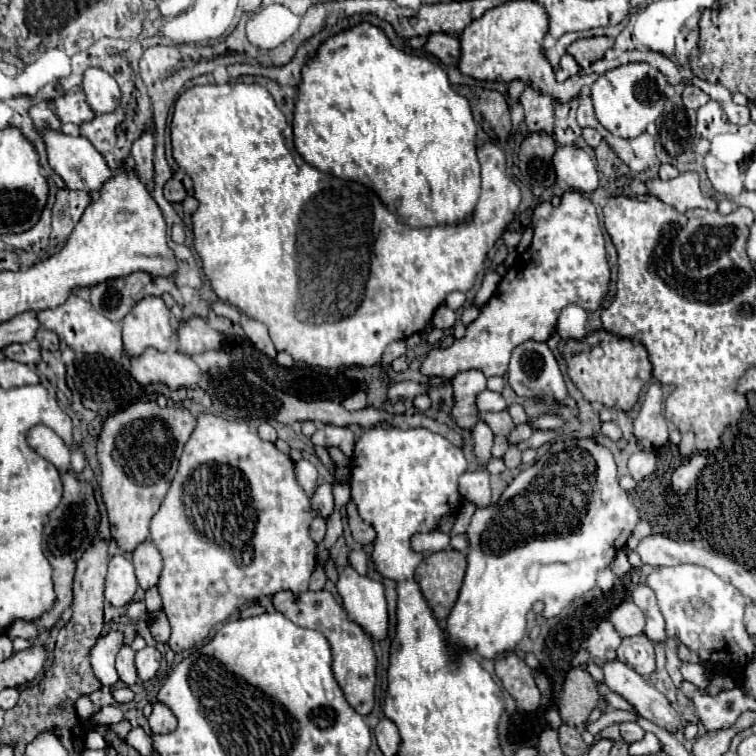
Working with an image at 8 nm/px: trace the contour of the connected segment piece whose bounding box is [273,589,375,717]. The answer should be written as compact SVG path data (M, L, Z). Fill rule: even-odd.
M281 591L275 595L273 605L277 611L281 611L287 619L291 619L295 625L305 629L315 629L323 633L331 645L333 651L333 675L339 683L339 687L345 693L347 703L359 713L369 715L375 703L375 651L371 639L365 635L365 631L349 621L347 611L333 599L329 591L305 591L305 593L291 593Z

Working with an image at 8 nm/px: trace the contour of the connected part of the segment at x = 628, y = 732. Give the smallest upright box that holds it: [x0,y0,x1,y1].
[619,723,645,743]

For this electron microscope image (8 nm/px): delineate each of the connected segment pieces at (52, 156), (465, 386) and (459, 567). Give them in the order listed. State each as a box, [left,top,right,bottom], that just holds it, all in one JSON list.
[[39,129,111,193],[453,371,487,429],[415,549,467,621]]

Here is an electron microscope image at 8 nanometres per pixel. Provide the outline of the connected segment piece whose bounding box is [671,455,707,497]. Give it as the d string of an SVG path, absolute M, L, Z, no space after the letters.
M693 455L687 461L683 461L683 465L679 465L673 473L673 481L671 481L673 491L683 497L695 485L695 481L705 465L707 465L707 457L703 457L703 455Z

